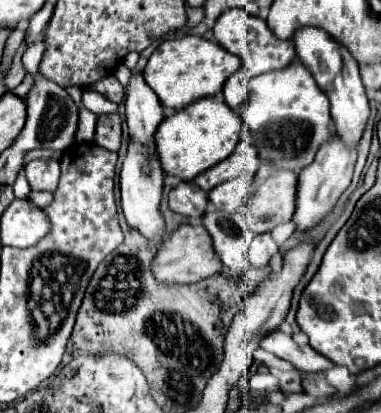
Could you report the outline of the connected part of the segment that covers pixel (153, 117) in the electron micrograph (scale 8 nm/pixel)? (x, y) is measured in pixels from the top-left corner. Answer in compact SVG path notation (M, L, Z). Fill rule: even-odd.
M132 73L126 87L126 119L132 137L154 149L154 133L164 115L156 93L146 85L142 73Z

